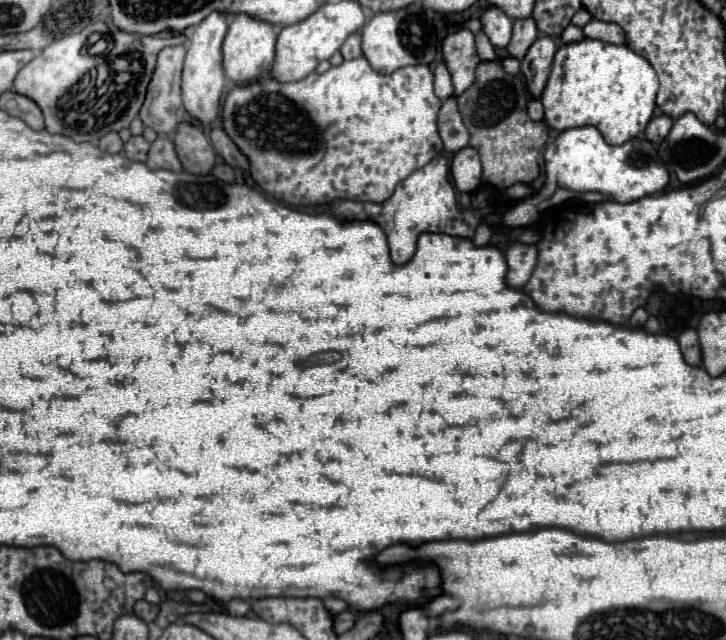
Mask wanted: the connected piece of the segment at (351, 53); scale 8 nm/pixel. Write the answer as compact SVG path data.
M359 32L351 34L351 36L343 42L341 54L343 54L345 60L351 60L351 58L359 58L359 56L361 56L361 34L359 34Z

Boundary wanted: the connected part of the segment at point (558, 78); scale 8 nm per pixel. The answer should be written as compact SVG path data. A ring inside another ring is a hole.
M591 38L563 44L555 52L551 76L541 94L545 122L559 132L595 126L607 144L623 144L645 130L655 110L657 88L659 80L653 66L629 46L605 44Z

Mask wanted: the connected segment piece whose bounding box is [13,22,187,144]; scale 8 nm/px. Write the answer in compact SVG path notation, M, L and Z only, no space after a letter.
M95 22L73 36L51 42L21 68L13 90L37 102L45 116L45 128L51 134L65 134L75 142L97 144L101 136L129 128L143 106L153 66L157 66L157 54L165 46L185 42L185 34L169 38L135 36L115 30L115 26Z

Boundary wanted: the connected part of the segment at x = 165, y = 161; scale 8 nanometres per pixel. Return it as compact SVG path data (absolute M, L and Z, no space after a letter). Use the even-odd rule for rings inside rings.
M159 136L149 150L149 158L147 158L147 166L151 170L173 170L173 172L181 172L181 162L177 158L173 140L169 136Z

